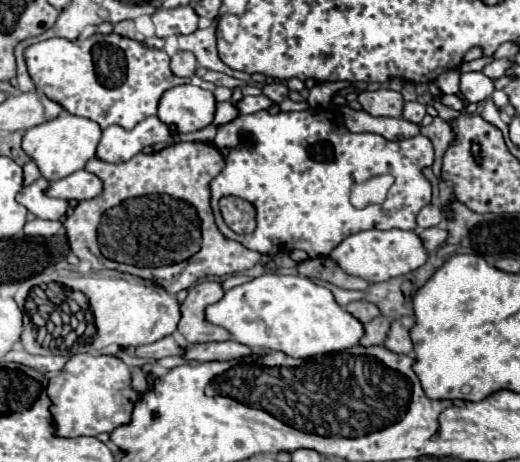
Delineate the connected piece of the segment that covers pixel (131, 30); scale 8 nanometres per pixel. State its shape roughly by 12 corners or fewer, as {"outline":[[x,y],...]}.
{"outline":[[121,21],[113,31],[121,37],[145,41],[133,21]]}

